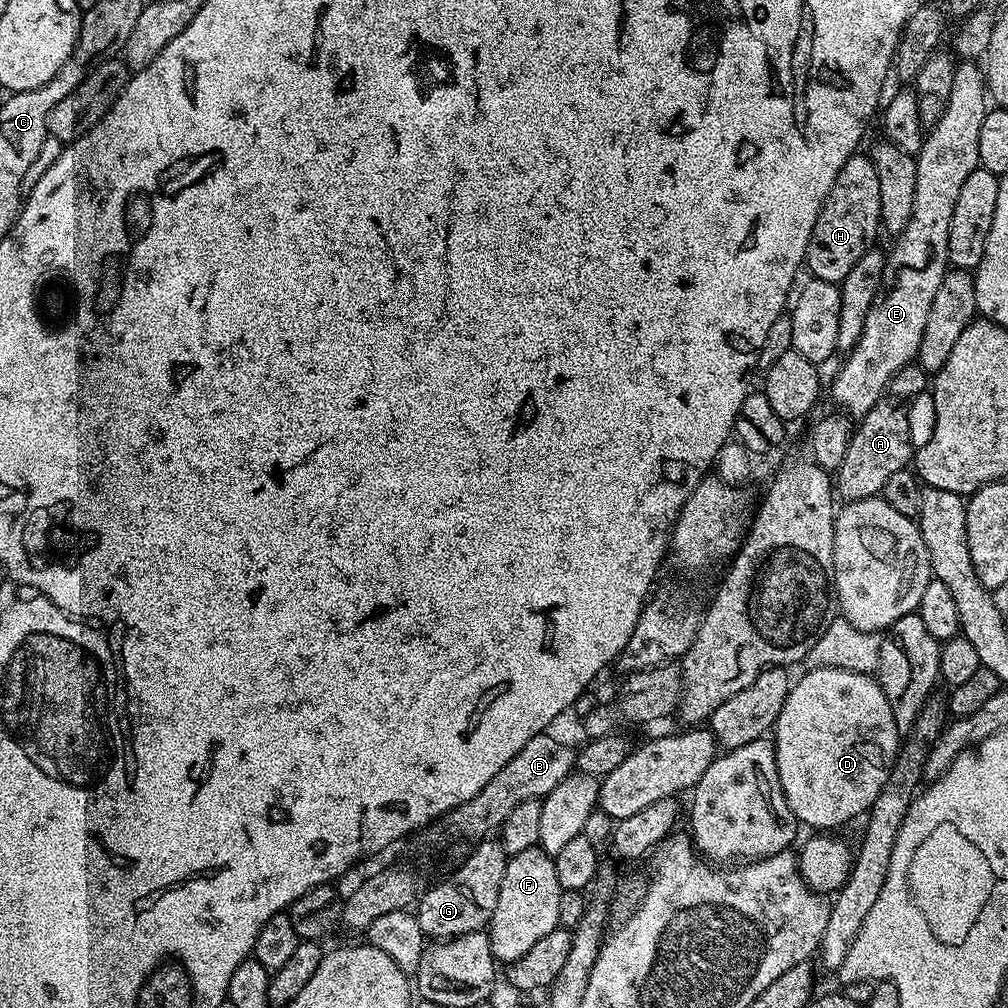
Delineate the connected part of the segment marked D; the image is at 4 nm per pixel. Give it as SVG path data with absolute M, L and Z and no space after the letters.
M814 668L805 671L804 674L805 676L797 684L795 681L791 685L786 702L782 706L782 714L778 714L776 719L774 747L778 778L786 794L786 802L801 825L809 824L812 830L836 830L832 828L840 828L843 824L850 823L855 816L863 817L871 808L874 798L878 798L878 790L886 786L886 778L890 774L893 762L896 761L896 753L902 743L902 733L896 729L892 707L882 690L879 679L873 678L869 673L856 673L850 669Z

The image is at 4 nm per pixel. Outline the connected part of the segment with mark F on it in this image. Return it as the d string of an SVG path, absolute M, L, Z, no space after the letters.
M537 846L509 856L506 874L502 874L502 886L498 890L498 906L494 906L494 914L486 929L497 961L513 964L526 954L526 950L542 942L550 930L561 927L558 918L560 893L555 862L543 848Z

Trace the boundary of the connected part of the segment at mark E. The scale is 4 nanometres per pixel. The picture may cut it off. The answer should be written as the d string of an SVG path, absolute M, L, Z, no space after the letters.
M964 62L957 67L950 102L946 102L942 118L938 118L933 128L927 129L922 150L916 156L914 210L910 222L895 237L892 253L887 253L884 285L870 306L870 314L866 314L862 338L847 353L845 360L848 361L837 370L832 380L832 400L841 404L845 408L841 409L849 417L865 416L880 401L895 372L902 371L916 360L934 294L938 294L938 286L942 286L942 278L950 270L948 243L954 202L958 202L962 182L980 167L978 134L982 131L982 118L990 111L986 76L976 66Z

